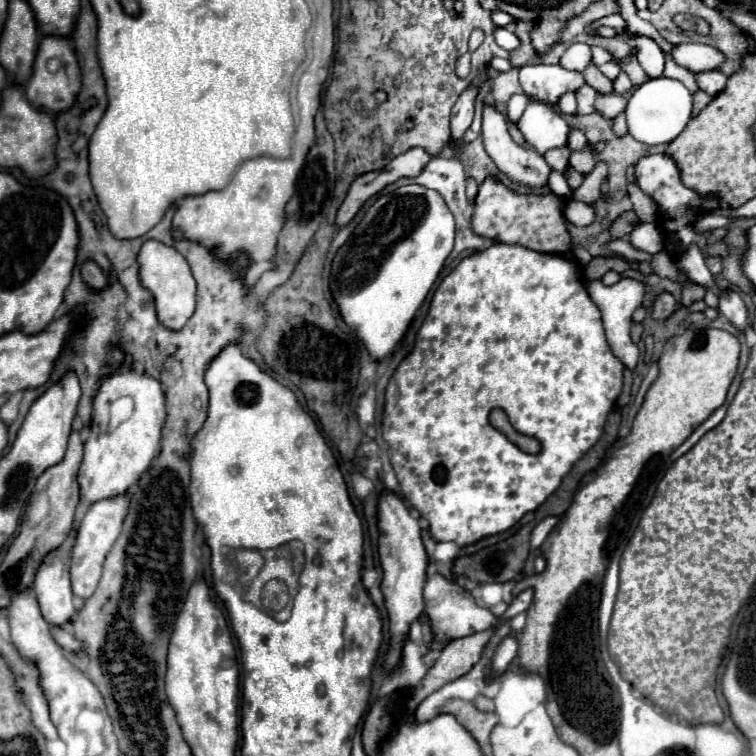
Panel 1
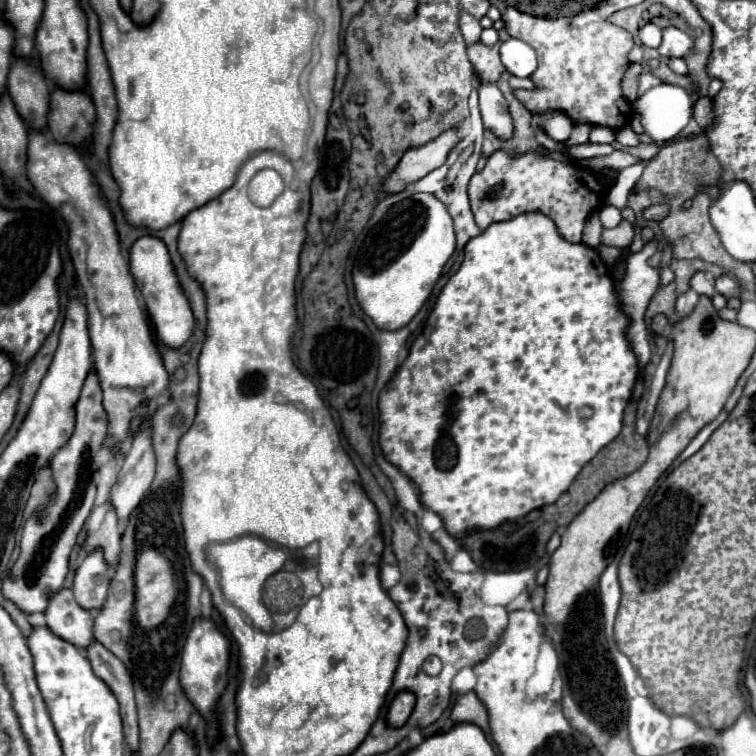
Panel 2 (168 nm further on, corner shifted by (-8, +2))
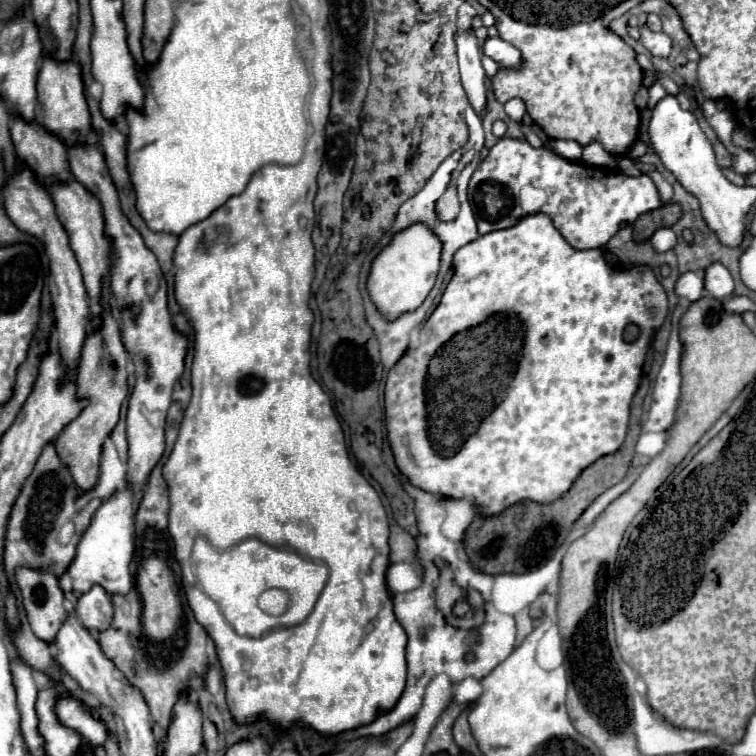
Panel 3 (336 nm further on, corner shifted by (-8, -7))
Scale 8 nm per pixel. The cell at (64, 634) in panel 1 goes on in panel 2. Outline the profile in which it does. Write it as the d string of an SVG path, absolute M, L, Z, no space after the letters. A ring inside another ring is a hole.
M94 642L86 648L86 658L90 660L96 676L100 676L108 688L114 692L120 704L120 716L124 722L124 736L126 736L126 750L132 754L138 750L138 720L136 720L136 702L134 702L134 688L124 664L112 656L100 642Z

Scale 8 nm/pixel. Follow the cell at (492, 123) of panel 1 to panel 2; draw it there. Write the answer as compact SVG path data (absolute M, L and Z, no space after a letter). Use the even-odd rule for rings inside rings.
M480 80L478 86L478 102L482 112L482 122L500 138L512 136L512 118L508 114L506 100L496 84Z

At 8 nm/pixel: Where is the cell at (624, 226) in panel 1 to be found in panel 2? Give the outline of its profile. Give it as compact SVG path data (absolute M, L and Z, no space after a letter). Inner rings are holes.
M656 204L656 206L650 206L644 212L644 218L648 218L648 220L654 220L656 218L656 222L660 222L660 220L664 220L668 216L668 210L670 210L668 204Z

